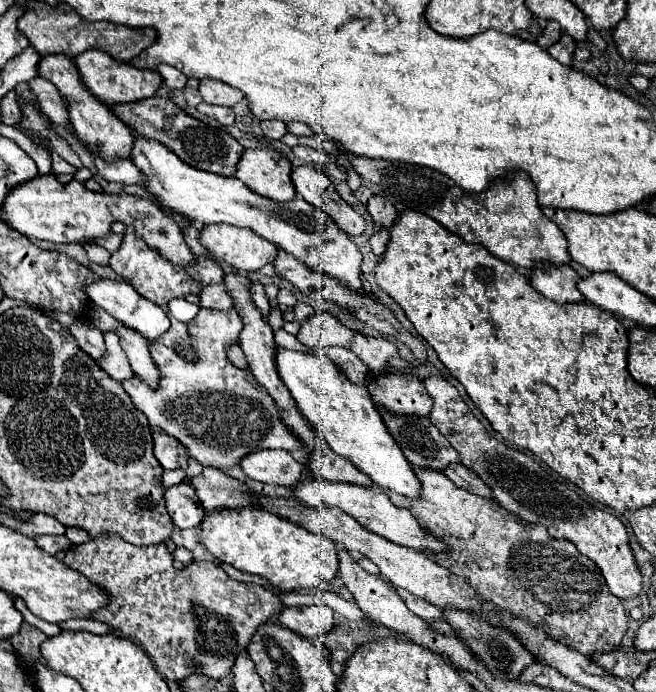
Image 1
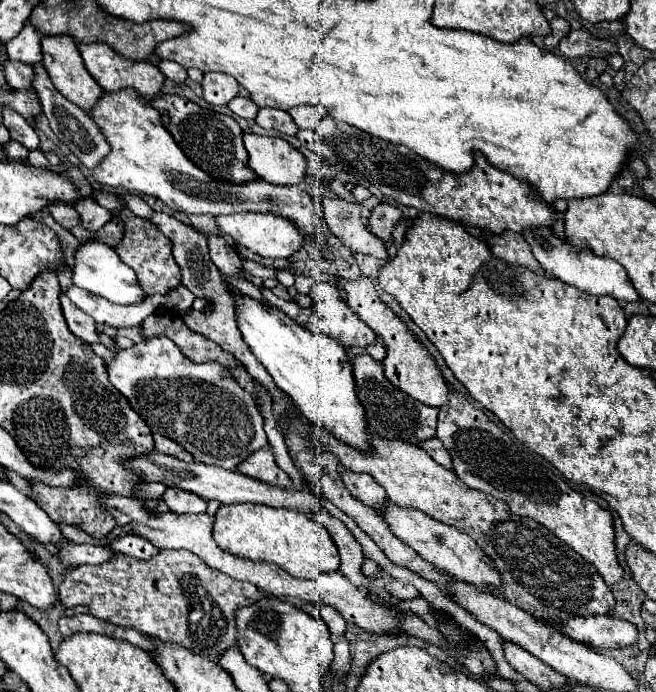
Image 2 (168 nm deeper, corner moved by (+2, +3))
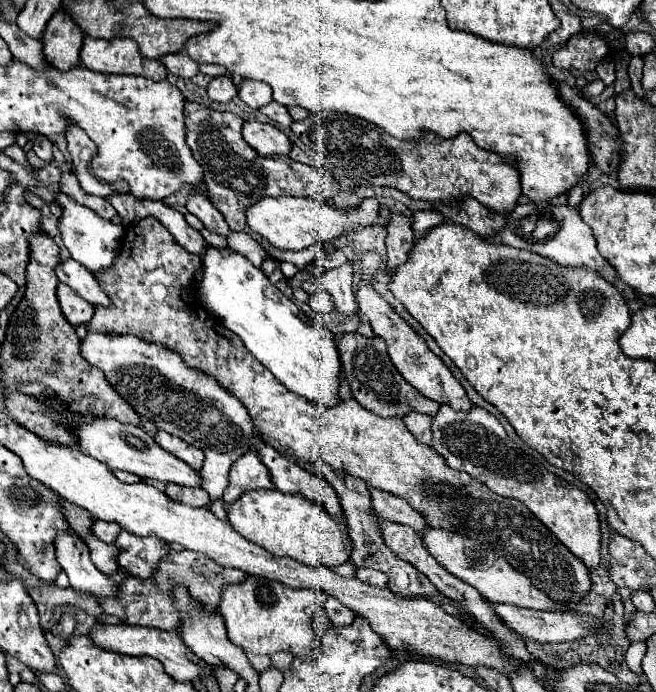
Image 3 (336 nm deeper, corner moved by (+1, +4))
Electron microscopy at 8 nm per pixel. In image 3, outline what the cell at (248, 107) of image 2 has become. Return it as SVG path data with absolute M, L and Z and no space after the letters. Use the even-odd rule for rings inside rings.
M245 79L239 85L239 97L253 109L259 109L267 103L273 101L273 91L269 89L269 85L261 83L261 81L253 81L253 79Z

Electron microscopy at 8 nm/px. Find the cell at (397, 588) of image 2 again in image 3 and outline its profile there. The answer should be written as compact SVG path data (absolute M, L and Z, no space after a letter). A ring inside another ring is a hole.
M361 567L361 569L355 571L355 577L357 577L359 581L365 581L365 583L375 585L375 587L387 587L387 577L385 577L385 573L375 571L375 569L365 569L365 567Z

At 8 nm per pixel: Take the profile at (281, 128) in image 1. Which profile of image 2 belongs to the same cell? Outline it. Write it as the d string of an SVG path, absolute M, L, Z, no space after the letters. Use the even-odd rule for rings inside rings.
M260 108L256 114L256 124L262 128L274 128L286 136L296 136L298 134L298 126L292 122L292 118L288 116L288 112L284 110L276 110L276 108Z

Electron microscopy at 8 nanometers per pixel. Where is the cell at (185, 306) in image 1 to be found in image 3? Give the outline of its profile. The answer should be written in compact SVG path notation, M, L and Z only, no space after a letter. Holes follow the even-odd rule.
M209 245L205 253L201 255L203 263L203 281L199 285L199 299L203 307L217 317L227 329L237 333L247 347L251 355L255 355L287 389L293 389L293 393L303 395L319 405L333 407L339 401L339 375L341 375L341 361L337 353L337 345L333 339L333 333L327 327L315 325L293 301L289 301L271 281L267 275L253 267L241 253L233 253L229 247L217 249Z

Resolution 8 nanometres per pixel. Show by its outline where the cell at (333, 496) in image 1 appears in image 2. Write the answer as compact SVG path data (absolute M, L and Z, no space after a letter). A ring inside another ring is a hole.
M386 502L384 506L374 506L374 510L378 510L392 534L396 534L396 538L406 542L406 546L416 550L416 554L420 554L426 562L432 562L438 570L450 574L456 580L470 582L474 586L488 586L500 582L500 574L494 572L494 564L490 562L490 558L464 532L436 522L416 508L400 508L392 502Z

